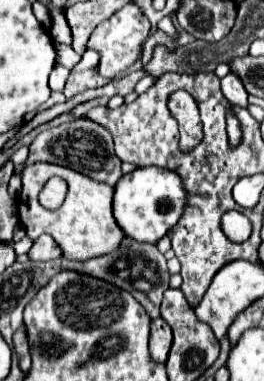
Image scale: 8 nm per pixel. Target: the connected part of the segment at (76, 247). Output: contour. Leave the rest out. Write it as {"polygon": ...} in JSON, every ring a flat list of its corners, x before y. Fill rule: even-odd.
{"polygon":[[48,163,28,165,22,173,22,193,18,197,20,223,24,225,26,235,32,241,38,239,42,233,48,233,60,245,62,255,66,259,88,261,92,257,100,257,116,251,120,241,124,239,124,231,118,227,112,215,112,195,114,195,114,189,108,183,94,181,68,167,48,165],[50,177,62,177,68,183,66,201,58,211,48,211,38,203,38,189,42,189]]}

